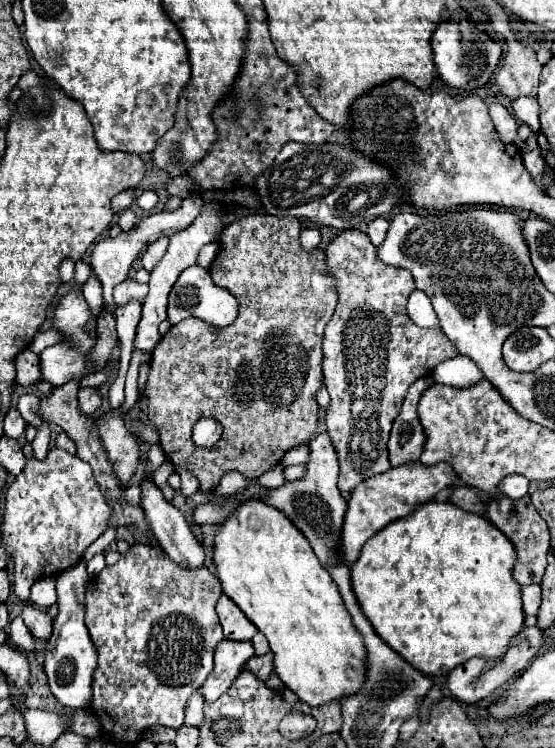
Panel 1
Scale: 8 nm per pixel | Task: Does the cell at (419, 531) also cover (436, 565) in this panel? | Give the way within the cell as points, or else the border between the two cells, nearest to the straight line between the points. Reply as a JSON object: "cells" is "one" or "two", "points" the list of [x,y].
{"cells":"one","points":[[430,548]]}

